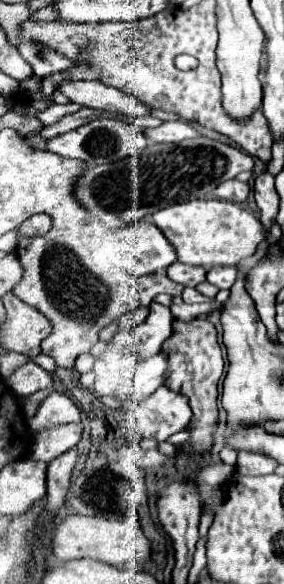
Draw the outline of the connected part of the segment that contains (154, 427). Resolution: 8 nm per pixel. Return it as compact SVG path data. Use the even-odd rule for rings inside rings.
M159 387L153 395L143 399L131 415L131 427L141 437L153 437L159 443L167 441L171 435L183 431L193 413L189 399L167 387Z

